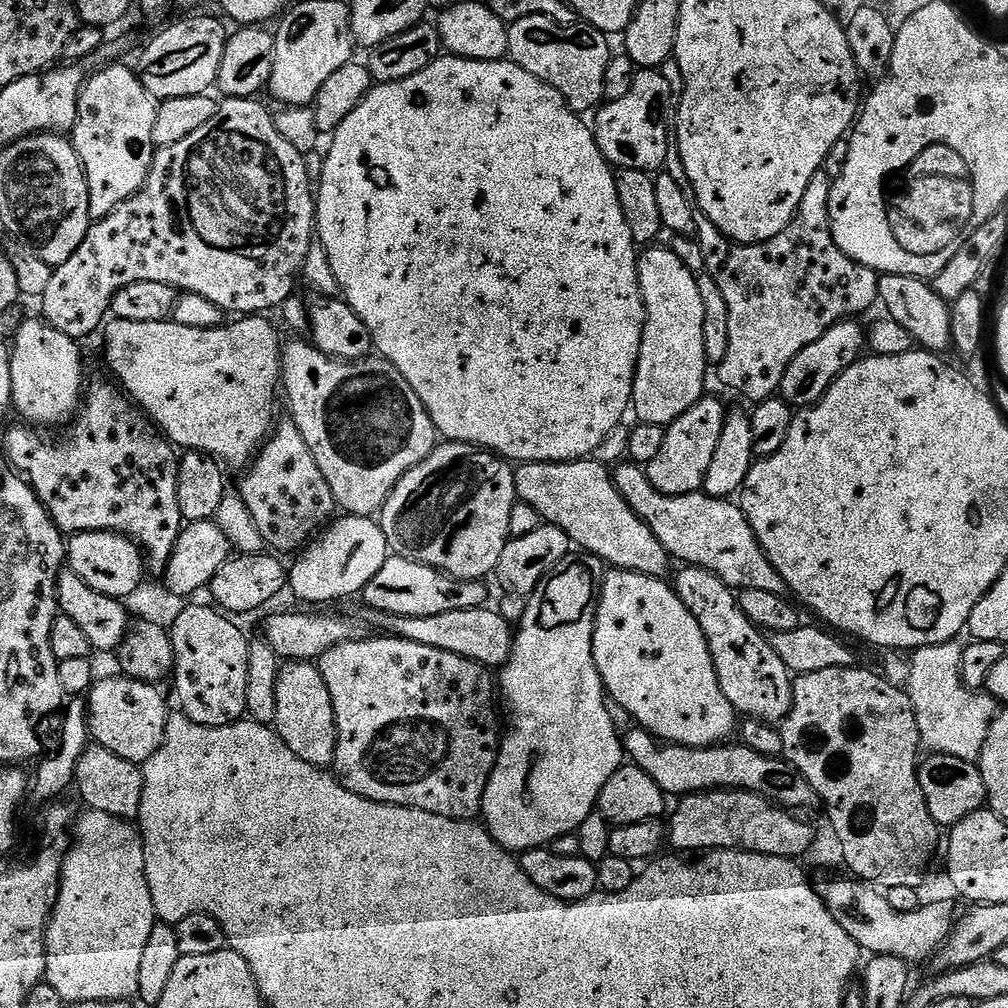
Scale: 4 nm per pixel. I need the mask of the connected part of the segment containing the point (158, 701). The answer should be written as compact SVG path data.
M123 674L115 675L97 679L92 691L87 693L88 734L95 743L110 750L110 754L118 754L118 758L142 766L162 742L170 707L157 685L131 680Z

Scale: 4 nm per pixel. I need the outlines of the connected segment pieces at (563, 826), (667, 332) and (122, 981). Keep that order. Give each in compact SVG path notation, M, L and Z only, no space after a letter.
M569 554L563 562L553 570L552 573L544 579L531 596L527 597L524 613L520 616L520 628L515 629L512 653L502 667L499 669L500 680L498 676L498 692L504 695L504 704L508 707L508 720L512 725L506 728L500 741L498 758L492 771L490 782L486 782L486 794L480 803L482 813L482 823L507 852L519 854L529 852L532 848L543 848L551 846L555 839L562 838L563 835L577 833L585 822L588 815L597 811L596 803L602 794L602 786L610 782L610 777L618 771L625 763L626 753L624 750L624 741L621 733L616 733L616 724L612 721L612 712L604 705L606 693L604 683L598 674L598 666L594 662L594 626L596 625L596 606L600 602L600 588L604 584L606 575L606 565L604 561L596 556L587 554Z
M668 246L656 247L645 247L636 261L638 282L644 299L644 333L642 350L638 354L630 408L634 416L636 412L635 419L641 424L667 426L682 418L682 414L686 414L686 410L690 410L690 406L694 406L705 395L704 371L709 371L710 365L702 342L704 307L702 294L698 294L697 275L688 270L682 259Z
M84 810L84 813L79 813L78 819L74 824L74 832L76 828L76 841L71 841L70 847L67 849L64 865L60 871L60 893L56 899L56 905L52 907L52 917L48 920L48 929L44 935L46 942L46 970L44 971L44 980L50 986L54 986L54 990L58 990L58 994L63 998L65 1005L79 1006L82 1002L106 1002L107 1000L126 1000L131 1001L133 998L139 997L140 991L138 990L138 974L142 974L142 954L146 951L146 942L150 938L150 930L154 930L157 924L156 911L154 910L154 898L150 898L150 886L146 882L146 858L144 857L144 840L140 837L137 825L135 823L120 820L116 816L110 814L102 814L101 812L93 812L91 810Z

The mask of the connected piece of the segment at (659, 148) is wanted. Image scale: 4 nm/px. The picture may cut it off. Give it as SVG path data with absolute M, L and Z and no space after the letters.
M641 68L624 97L607 101L595 113L594 135L613 169L629 168L651 173L663 169L670 143L670 116L664 111L668 107L671 109L673 104L674 89L664 75L655 68Z

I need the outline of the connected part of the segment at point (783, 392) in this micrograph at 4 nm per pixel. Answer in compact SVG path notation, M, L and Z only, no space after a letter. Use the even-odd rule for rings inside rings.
M855 319L841 320L840 323L830 326L818 342L810 342L806 350L801 350L798 358L786 366L786 374L782 374L782 382L778 393L779 399L792 405L793 409L812 408L826 394L826 390L840 377L851 364L861 359L866 348L866 332L856 325Z

